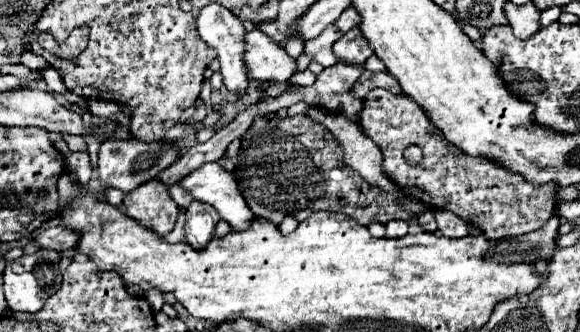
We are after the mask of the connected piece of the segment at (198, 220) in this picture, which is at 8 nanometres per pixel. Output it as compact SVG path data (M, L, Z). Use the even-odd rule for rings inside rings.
M193 200L191 206L185 210L185 238L193 248L203 248L207 242L215 236L215 226L221 220L219 214L215 214L213 206L207 206L205 202Z

